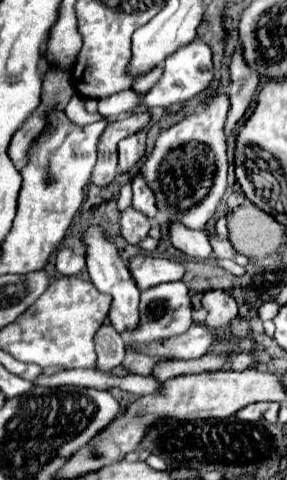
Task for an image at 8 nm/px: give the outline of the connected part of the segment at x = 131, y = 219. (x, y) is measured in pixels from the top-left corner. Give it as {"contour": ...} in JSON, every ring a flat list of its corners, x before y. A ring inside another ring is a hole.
{"contour":[[128,206,128,208,122,212,120,226,122,226,122,236,126,238,126,242,130,242,130,244,138,244,142,238,148,236,148,230,150,230,150,218,148,218,146,214,138,212,136,208]]}

